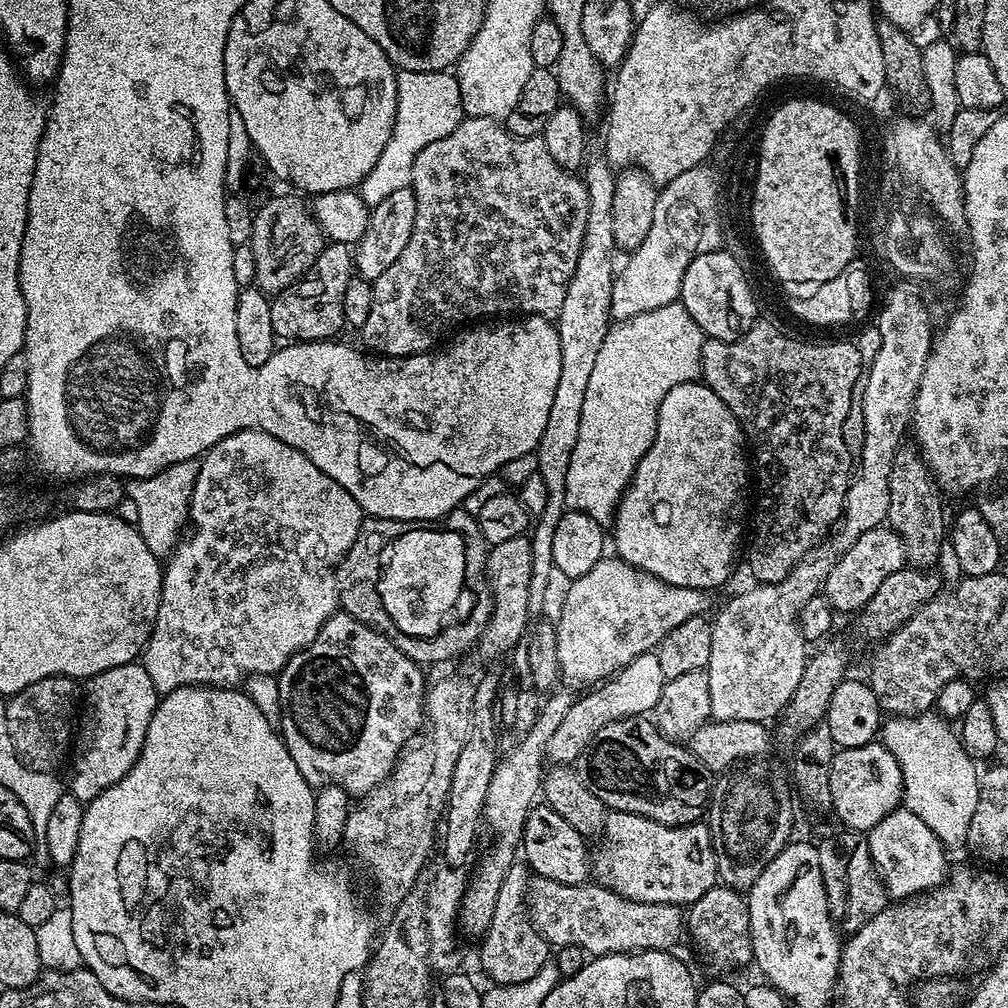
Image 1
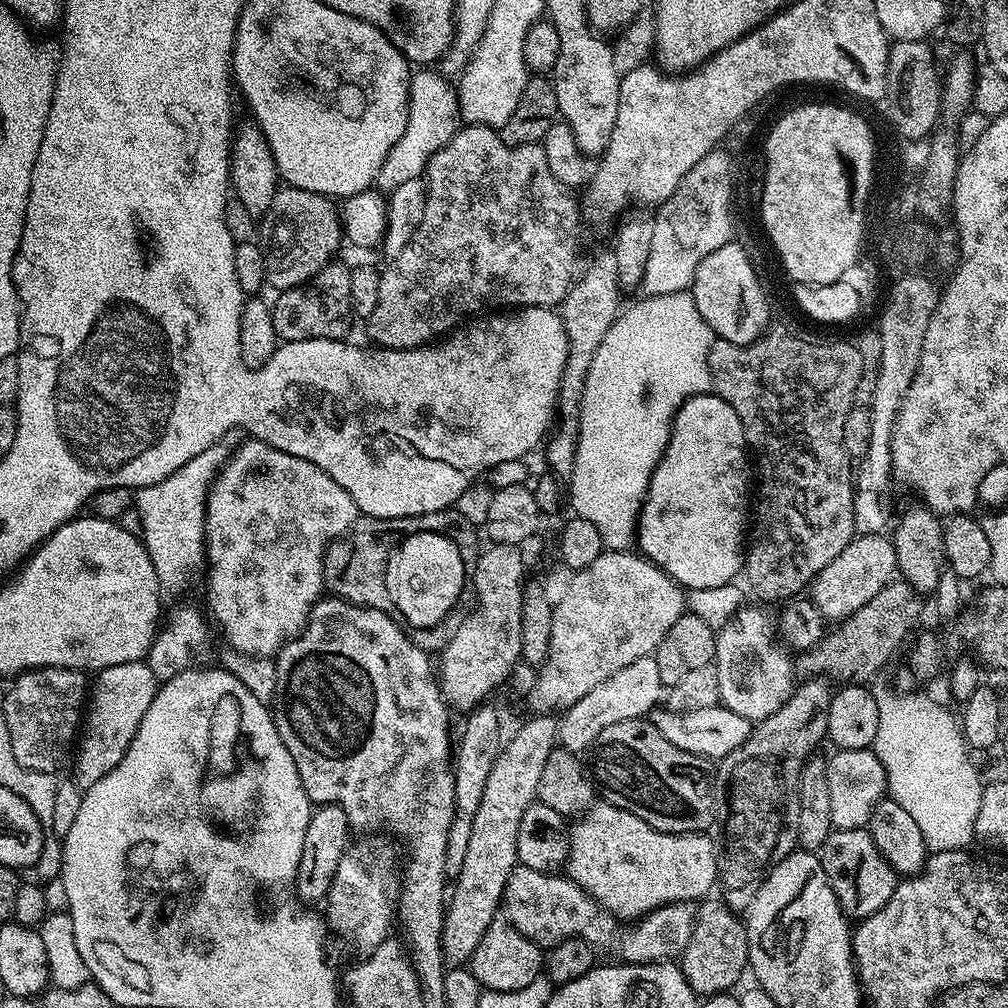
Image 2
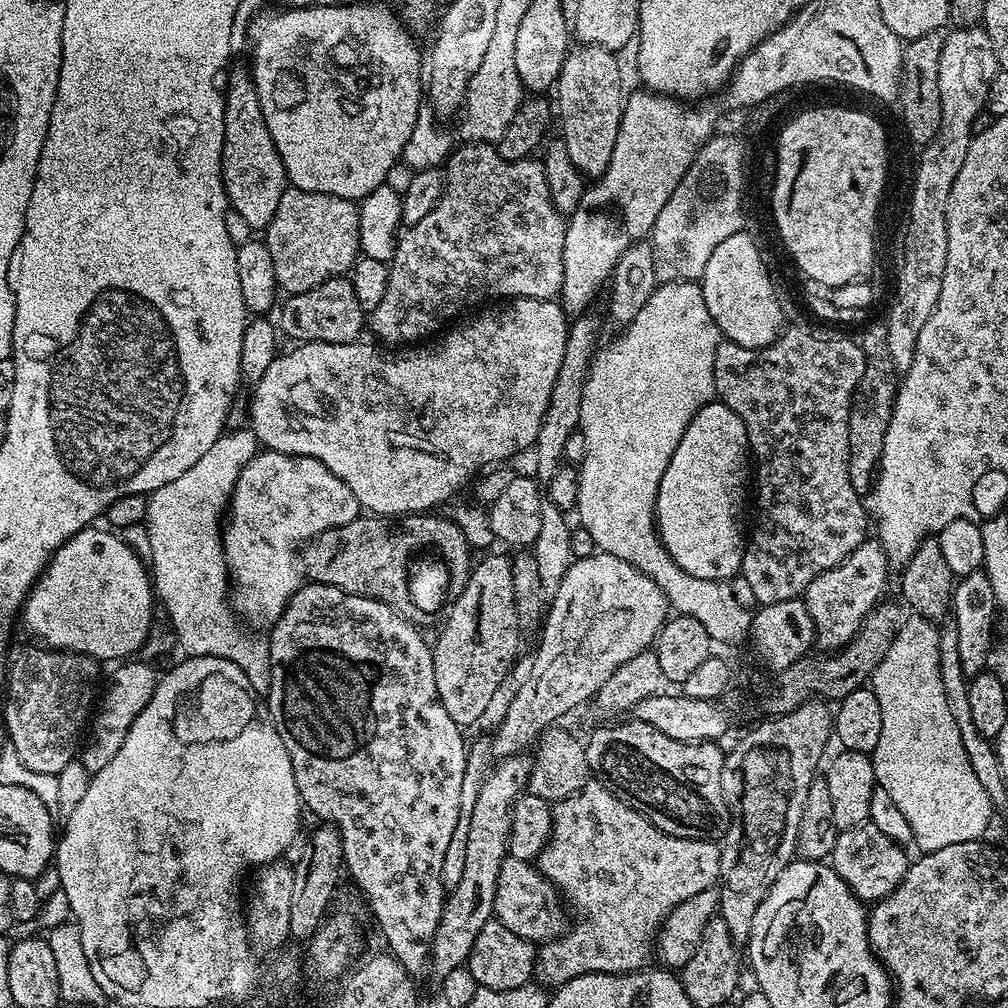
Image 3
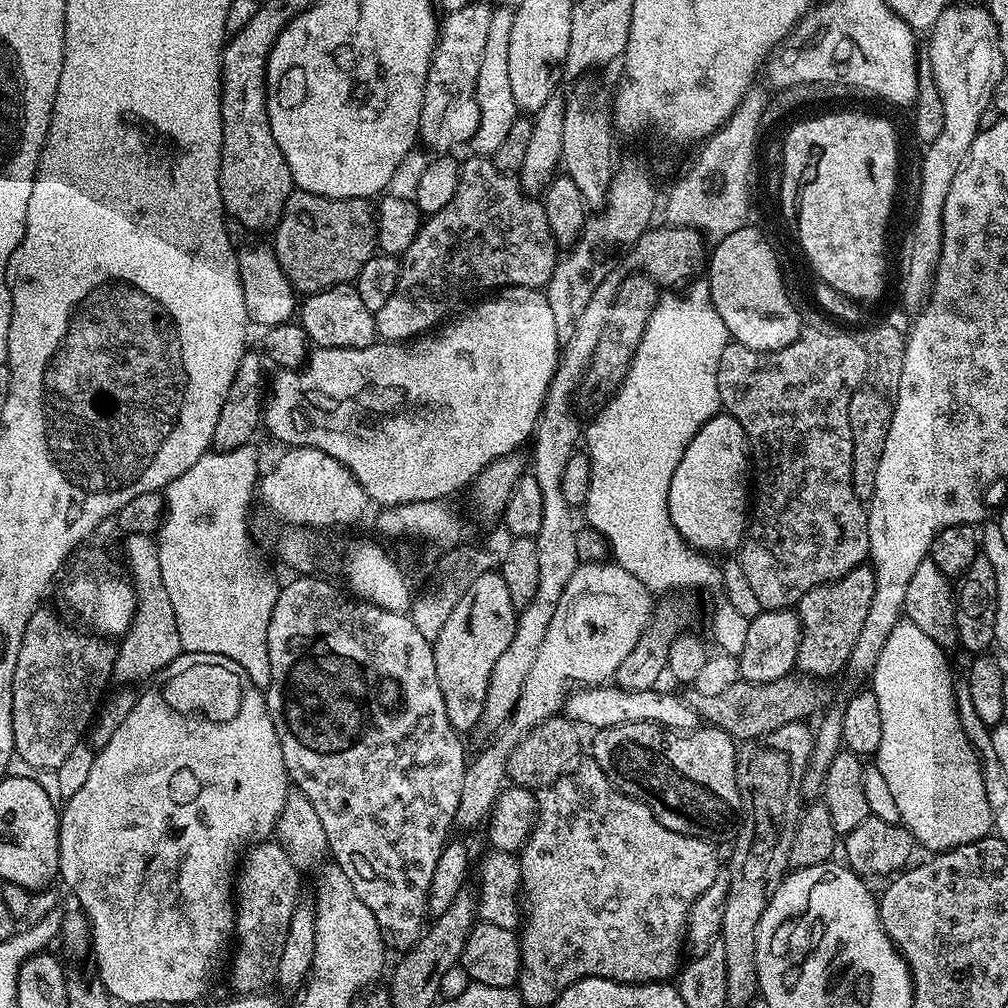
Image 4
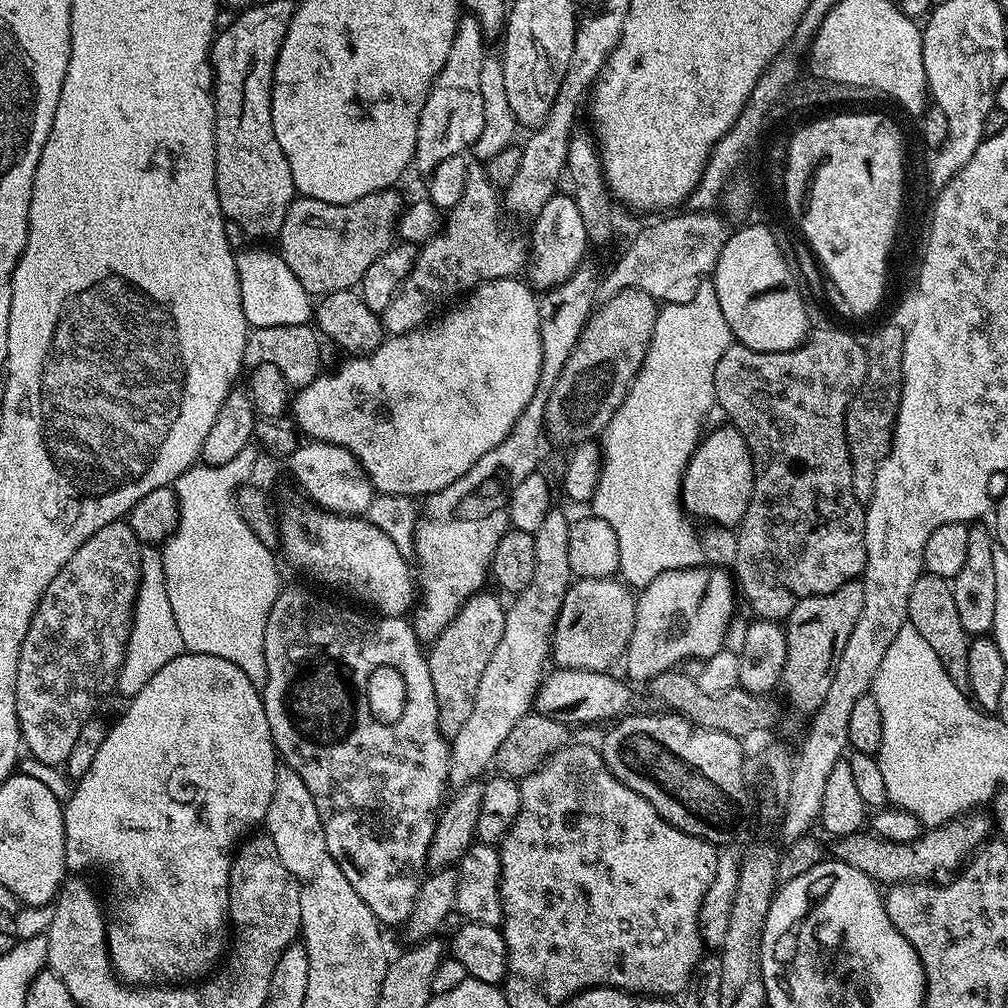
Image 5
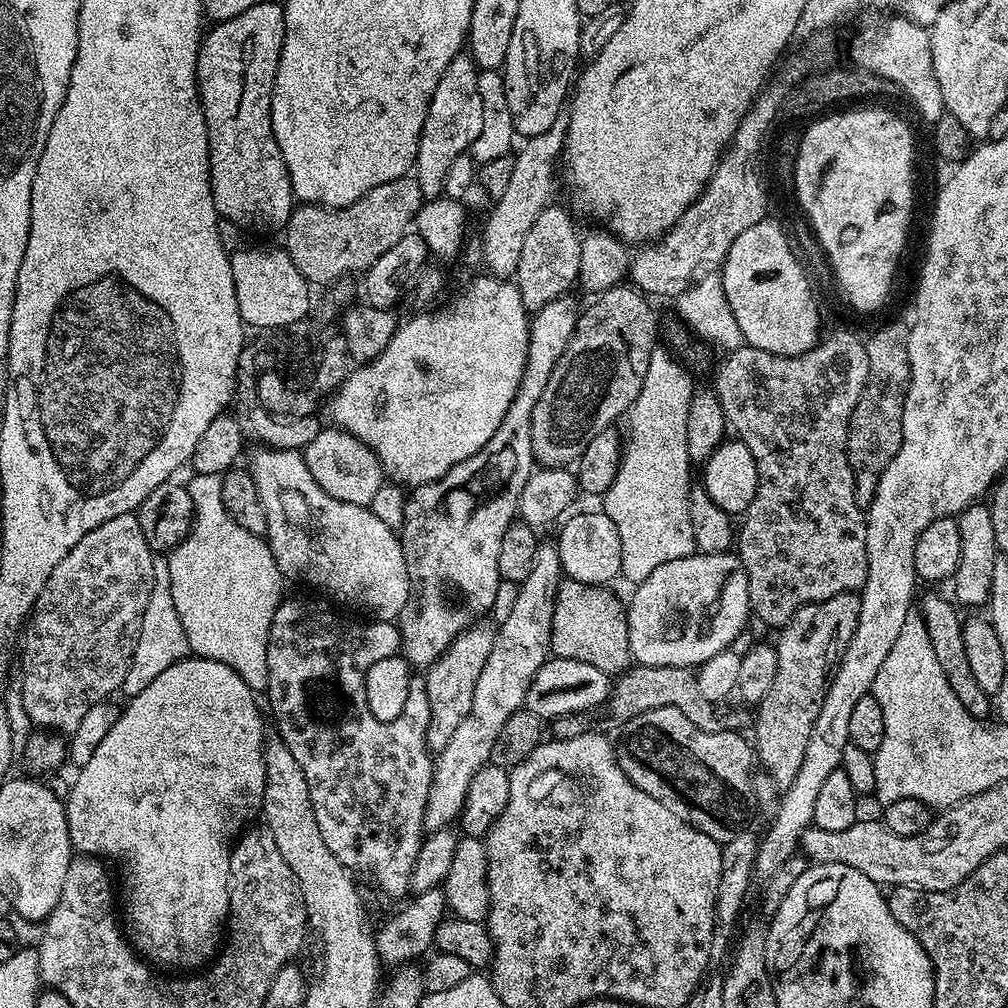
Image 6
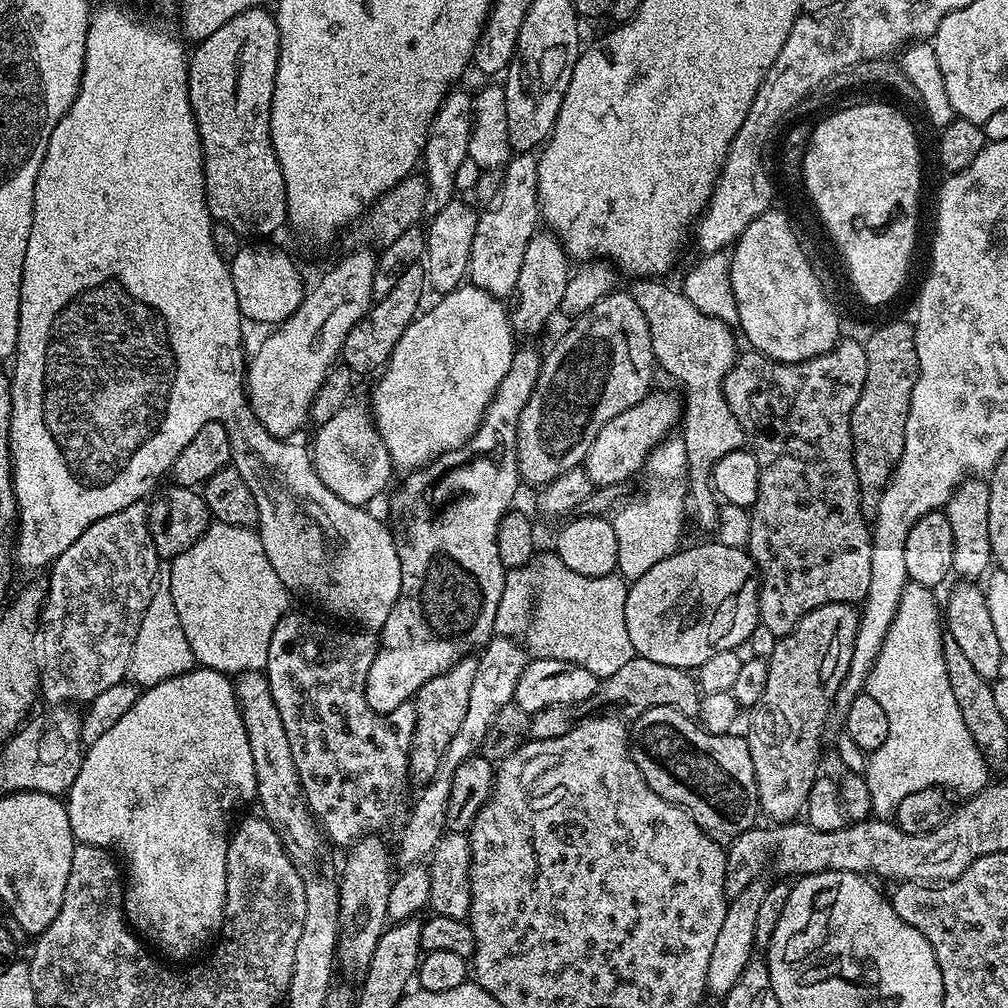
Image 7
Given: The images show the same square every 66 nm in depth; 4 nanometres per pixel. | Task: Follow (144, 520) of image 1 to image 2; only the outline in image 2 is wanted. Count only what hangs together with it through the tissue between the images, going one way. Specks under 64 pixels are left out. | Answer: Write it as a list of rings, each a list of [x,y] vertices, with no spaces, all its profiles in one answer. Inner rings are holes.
[[[221,442],[210,446],[210,450],[202,450],[198,458],[190,458],[186,466],[178,466],[178,470],[170,474],[170,478],[162,478],[162,482],[154,482],[154,486],[139,489],[134,496],[134,507],[128,508],[126,514],[122,514],[119,518],[118,523],[122,527],[142,537],[150,554],[150,562],[154,562],[154,570],[158,574],[161,589],[182,587],[199,568],[201,571],[205,567],[204,519],[208,513],[208,492],[212,488],[212,481],[220,473],[220,467],[230,455],[230,448],[226,445],[227,443]]]

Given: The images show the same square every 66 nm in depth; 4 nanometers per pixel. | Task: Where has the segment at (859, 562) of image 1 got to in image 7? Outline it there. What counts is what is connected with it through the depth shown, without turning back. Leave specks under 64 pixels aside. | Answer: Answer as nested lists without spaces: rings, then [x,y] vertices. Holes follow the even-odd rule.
[[[827,604],[826,606],[818,606],[814,610],[810,610],[810,614],[806,614],[801,618],[801,620],[798,622],[798,626],[791,632],[790,634],[786,634],[785,636],[779,637],[777,639],[776,645],[774,646],[774,652],[770,654],[770,656],[767,658],[768,662],[768,674],[766,676],[766,694],[762,694],[762,698],[758,698],[758,702],[754,707],[751,708],[750,710],[750,715],[752,716],[748,720],[748,732],[746,731],[746,739],[748,742],[748,745],[750,746],[750,758],[754,762],[754,774],[756,775],[756,781],[758,782],[758,794],[760,795],[760,810],[761,813],[766,817],[767,815],[769,816],[770,819],[769,821],[775,822],[776,824],[787,824],[789,822],[795,821],[797,819],[796,816],[805,811],[808,807],[808,795],[810,794],[810,790],[812,789],[812,784],[815,782],[816,777],[818,775],[818,769],[816,767],[819,766],[820,764],[820,743],[823,742],[824,740],[824,727],[827,726],[828,724],[828,715],[833,715],[834,712],[834,705],[836,702],[836,695],[838,694],[838,690],[842,686],[842,682],[846,678],[846,674],[850,670],[850,658],[854,654],[854,638],[858,634],[858,626],[860,625],[860,612],[857,611],[855,607],[851,604]]]

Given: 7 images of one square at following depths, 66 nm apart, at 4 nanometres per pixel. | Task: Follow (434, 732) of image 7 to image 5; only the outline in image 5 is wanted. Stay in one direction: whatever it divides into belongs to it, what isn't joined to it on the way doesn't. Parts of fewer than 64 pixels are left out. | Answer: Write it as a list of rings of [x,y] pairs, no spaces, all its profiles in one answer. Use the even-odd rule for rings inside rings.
[[[488,591],[473,594],[446,630],[431,641],[426,652],[430,679],[434,681],[434,698],[438,698],[440,731],[448,738],[456,736],[466,718],[470,718],[470,710],[474,710],[474,694],[478,694],[478,682],[482,682],[482,670],[486,670],[498,642],[502,642],[502,632],[506,630],[505,601],[500,601],[495,591]]]

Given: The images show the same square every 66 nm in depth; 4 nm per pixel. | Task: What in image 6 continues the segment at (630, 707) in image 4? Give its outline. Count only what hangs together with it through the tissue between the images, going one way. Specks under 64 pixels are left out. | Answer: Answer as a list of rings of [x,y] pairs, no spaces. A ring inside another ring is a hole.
[[[552,656],[545,659],[538,674],[534,674],[524,699],[524,708],[539,716],[541,721],[551,722],[558,716],[597,708],[612,693],[612,685],[609,673],[598,670],[598,666],[590,666],[590,662]]]

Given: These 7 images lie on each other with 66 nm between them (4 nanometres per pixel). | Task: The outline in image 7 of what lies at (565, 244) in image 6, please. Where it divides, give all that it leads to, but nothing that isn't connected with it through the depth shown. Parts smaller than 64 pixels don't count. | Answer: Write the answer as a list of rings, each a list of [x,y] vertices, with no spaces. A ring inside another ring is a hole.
[[[540,230],[530,238],[526,246],[526,255],[522,258],[522,270],[518,270],[516,290],[508,308],[512,330],[517,337],[538,335],[543,330],[544,323],[551,316],[557,315],[557,308],[562,301],[562,294],[566,291],[570,275],[568,263],[570,263],[568,253],[551,232]]]

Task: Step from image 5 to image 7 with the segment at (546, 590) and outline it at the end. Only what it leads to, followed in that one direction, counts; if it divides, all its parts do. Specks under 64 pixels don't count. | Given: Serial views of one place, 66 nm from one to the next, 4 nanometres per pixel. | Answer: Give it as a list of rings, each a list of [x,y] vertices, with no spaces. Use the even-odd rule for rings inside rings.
[[[496,636],[488,641],[488,647],[478,656],[478,670],[474,674],[474,687],[470,690],[470,703],[466,706],[466,718],[462,718],[462,726],[458,726],[458,734],[450,738],[450,746],[429,784],[419,789],[420,797],[413,799],[408,821],[404,824],[404,833],[400,836],[401,865],[419,864],[427,861],[446,831],[446,802],[450,798],[450,782],[454,778],[454,770],[462,766],[470,757],[477,755],[480,743],[486,738],[486,730],[490,730],[490,722],[502,710],[502,706],[514,701],[514,690],[518,686],[518,678],[522,678],[522,670],[528,664],[529,653],[517,641],[506,636]]]

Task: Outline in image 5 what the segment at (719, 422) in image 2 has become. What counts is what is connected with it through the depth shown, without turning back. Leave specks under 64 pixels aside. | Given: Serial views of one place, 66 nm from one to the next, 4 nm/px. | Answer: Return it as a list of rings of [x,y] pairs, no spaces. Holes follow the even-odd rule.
[[[723,427],[714,429],[709,436],[707,433],[692,451],[692,457],[684,471],[680,498],[689,517],[697,521],[706,520],[704,522],[713,525],[736,526],[750,506],[754,470],[746,438],[742,438],[736,428]]]

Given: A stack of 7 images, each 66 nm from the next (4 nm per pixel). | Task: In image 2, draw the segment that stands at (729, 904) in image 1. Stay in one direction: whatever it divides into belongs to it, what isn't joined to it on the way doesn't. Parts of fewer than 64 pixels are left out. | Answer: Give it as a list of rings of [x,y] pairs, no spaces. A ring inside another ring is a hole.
[[[705,899],[697,907],[694,934],[690,934],[690,942],[678,960],[686,982],[690,982],[700,998],[718,996],[732,990],[748,968],[748,930],[745,921],[723,899],[712,899]]]

